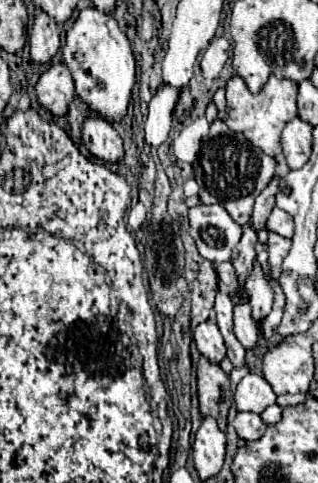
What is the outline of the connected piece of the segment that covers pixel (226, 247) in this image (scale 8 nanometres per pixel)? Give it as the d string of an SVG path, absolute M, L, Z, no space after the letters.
M198 203L188 211L190 235L204 259L212 263L230 261L232 249L242 237L242 227L226 215L224 207Z

